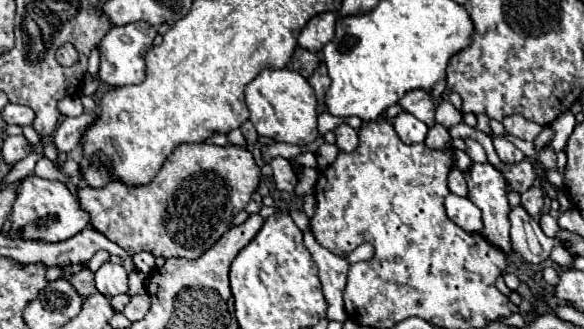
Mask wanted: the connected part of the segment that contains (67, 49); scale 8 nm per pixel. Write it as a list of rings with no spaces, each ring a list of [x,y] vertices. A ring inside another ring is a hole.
[[[64,43],[56,51],[56,61],[60,65],[64,65],[64,67],[70,67],[70,65],[74,65],[78,61],[78,51],[74,49],[72,43]]]

